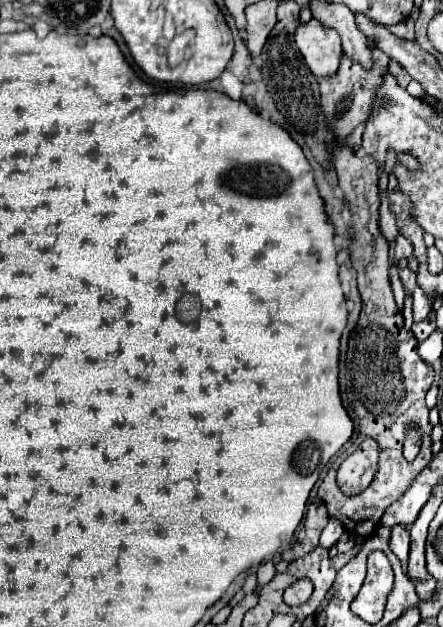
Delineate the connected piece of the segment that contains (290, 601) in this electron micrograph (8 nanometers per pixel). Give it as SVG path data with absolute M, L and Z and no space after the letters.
M302 578L300 582L294 582L284 590L284 602L288 606L298 606L298 604L306 602L310 598L310 594L312 594L312 582L308 578Z

